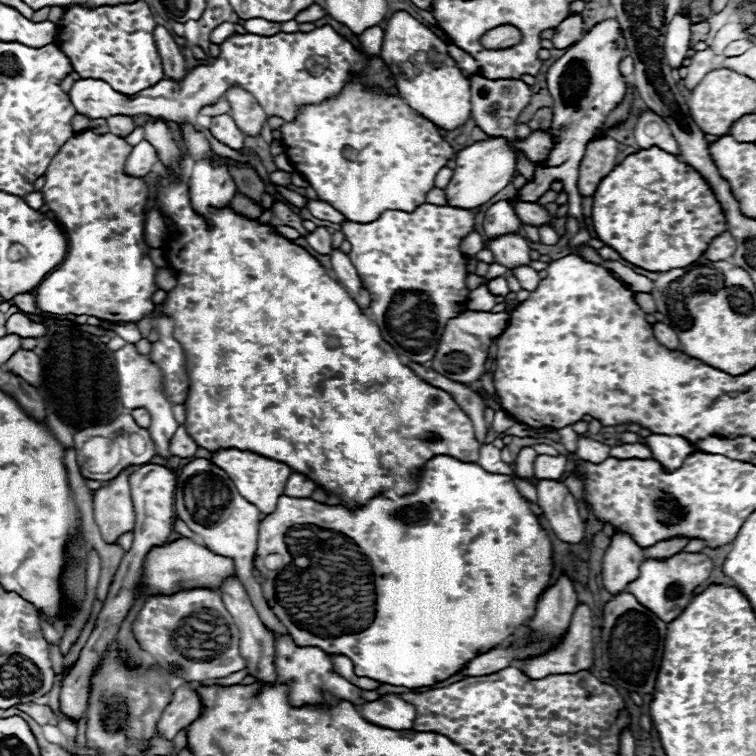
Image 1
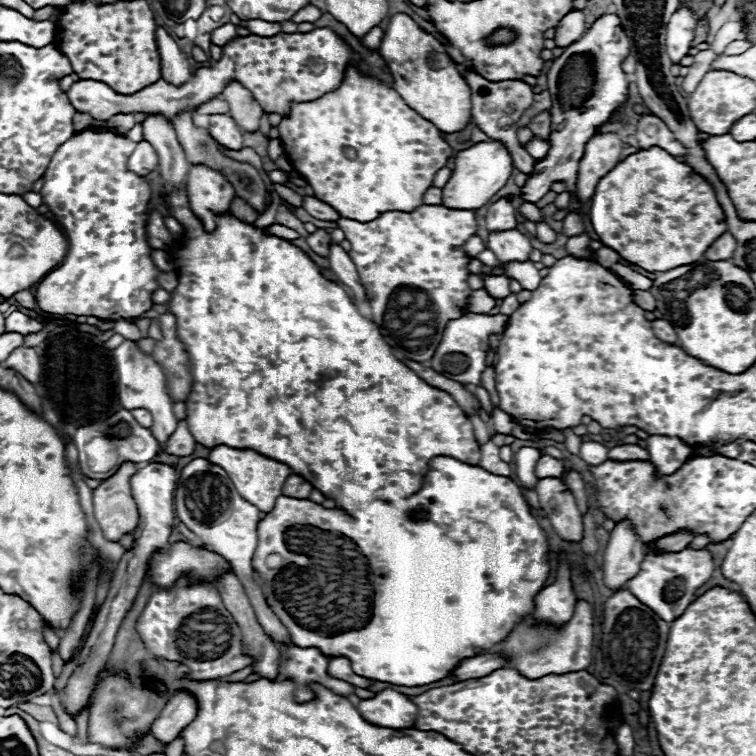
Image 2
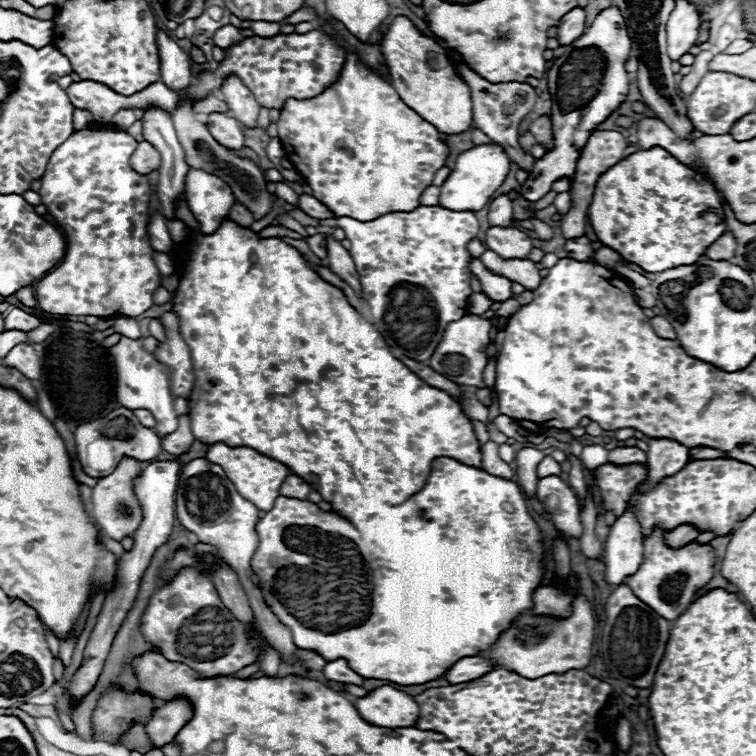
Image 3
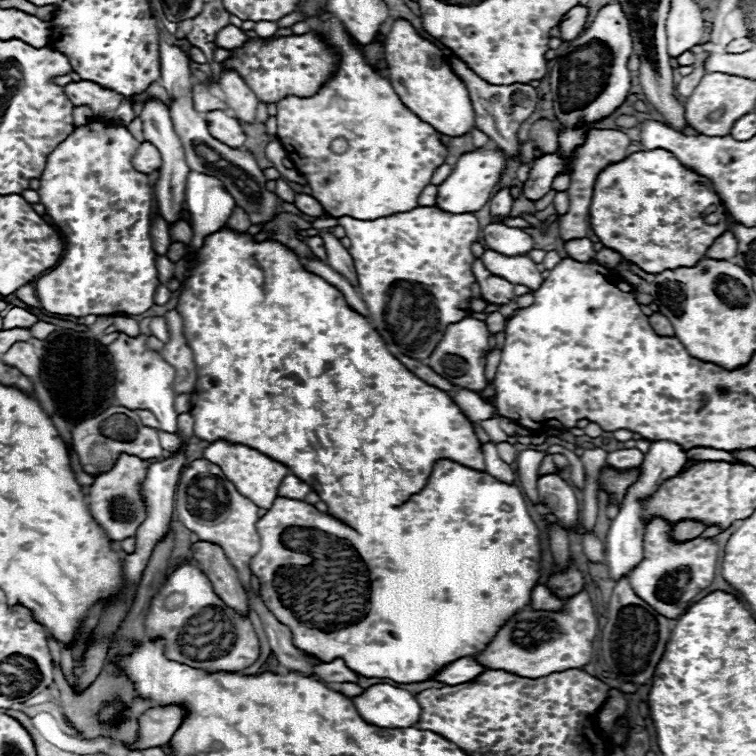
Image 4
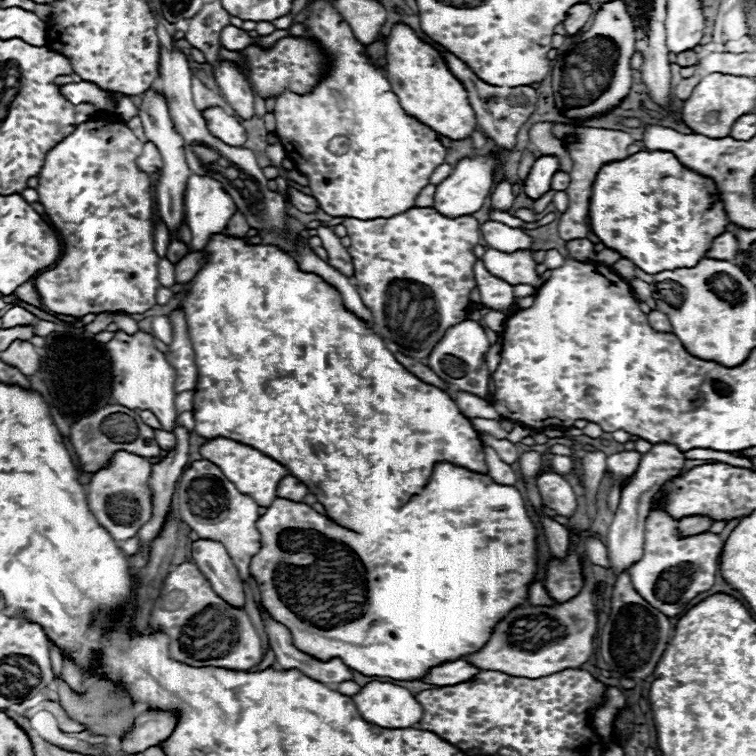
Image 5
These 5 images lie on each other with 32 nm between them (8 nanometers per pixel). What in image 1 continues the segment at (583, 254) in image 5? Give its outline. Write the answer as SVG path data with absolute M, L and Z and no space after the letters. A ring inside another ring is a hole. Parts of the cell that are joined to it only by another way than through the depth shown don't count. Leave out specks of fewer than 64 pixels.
M608 18L598 22L592 30L588 30L578 42L566 48L564 56L560 56L546 72L548 90L552 94L552 138L554 148L548 154L548 160L540 164L540 172L536 172L534 180L526 182L520 190L522 202L538 202L544 192L550 190L554 180L566 184L568 195L568 216L576 218L580 224L578 234L570 236L568 248L576 252L578 246L586 246L591 239L584 223L581 196L577 188L578 166L584 156L586 144L608 118L608 114L624 100L626 96L626 80L620 74L620 62L626 56L626 40L622 36L620 24L616 18Z

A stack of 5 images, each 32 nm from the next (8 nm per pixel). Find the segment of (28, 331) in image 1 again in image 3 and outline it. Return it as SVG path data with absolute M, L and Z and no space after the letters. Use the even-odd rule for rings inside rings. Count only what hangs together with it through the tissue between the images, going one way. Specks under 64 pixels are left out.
M20 308L10 310L10 312L6 314L6 318L4 318L4 328L6 328L6 330L32 330L32 328L36 328L38 324L40 324L40 320L38 320L36 316L28 314L28 312L20 310Z

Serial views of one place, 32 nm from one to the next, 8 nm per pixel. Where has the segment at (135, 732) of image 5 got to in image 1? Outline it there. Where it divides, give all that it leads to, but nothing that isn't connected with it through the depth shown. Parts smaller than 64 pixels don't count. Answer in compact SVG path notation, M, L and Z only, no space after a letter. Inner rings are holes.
M186 684L178 686L172 694L172 702L164 708L164 712L156 724L158 736L164 740L174 740L174 736L182 728L186 728L188 724L192 724L198 718L200 710L202 710L202 704L200 704L198 694Z

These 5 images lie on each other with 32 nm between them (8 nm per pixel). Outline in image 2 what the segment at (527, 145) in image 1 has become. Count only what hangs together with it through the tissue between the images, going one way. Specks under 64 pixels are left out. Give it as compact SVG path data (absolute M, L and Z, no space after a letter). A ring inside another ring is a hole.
M534 138L534 140L526 146L526 150L530 152L530 156L532 156L534 160L542 160L542 158L546 156L546 152L550 150L550 144L548 144L548 142L542 142L542 140L538 140L538 138Z

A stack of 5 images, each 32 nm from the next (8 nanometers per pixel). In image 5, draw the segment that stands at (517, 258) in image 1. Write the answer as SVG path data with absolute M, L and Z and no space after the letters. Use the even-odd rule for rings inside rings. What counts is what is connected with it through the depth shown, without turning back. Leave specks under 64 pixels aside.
M496 220L484 222L480 226L480 232L482 232L482 238L488 242L488 246L496 250L516 252L516 250L532 248L532 238L528 234L524 234L518 228L510 228L502 222L496 222Z

